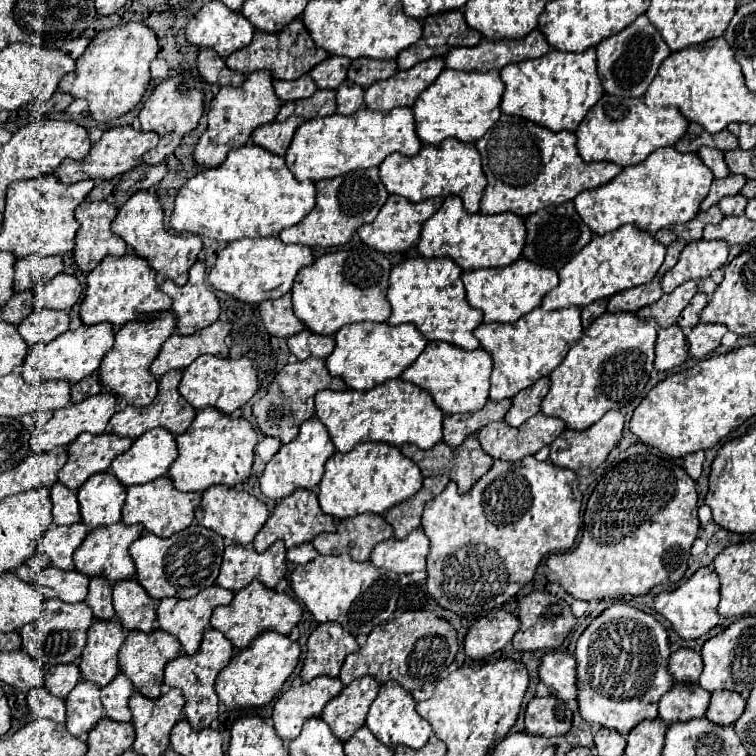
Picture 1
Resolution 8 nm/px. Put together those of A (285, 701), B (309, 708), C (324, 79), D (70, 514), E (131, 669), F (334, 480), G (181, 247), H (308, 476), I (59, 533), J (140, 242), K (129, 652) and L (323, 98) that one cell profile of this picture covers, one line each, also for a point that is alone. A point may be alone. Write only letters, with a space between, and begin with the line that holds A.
A B
C
D
E K
F
G J
H
I
L

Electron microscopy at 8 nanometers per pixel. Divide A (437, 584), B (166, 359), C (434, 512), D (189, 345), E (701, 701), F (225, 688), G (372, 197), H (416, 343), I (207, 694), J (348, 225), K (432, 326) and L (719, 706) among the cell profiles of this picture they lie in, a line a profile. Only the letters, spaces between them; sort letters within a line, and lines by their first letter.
A C
B D
E
F
G J
H
I
K
L

